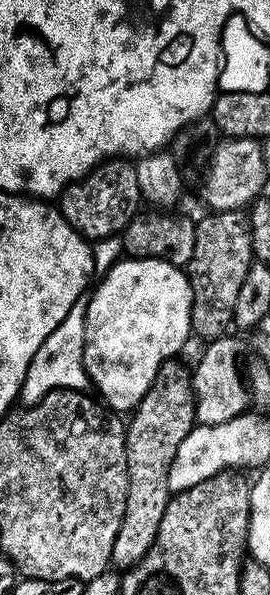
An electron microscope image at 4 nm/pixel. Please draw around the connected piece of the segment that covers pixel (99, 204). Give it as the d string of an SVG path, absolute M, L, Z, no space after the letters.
M105 159L101 161L86 176L72 181L61 191L58 198L58 208L60 214L66 219L66 223L70 223L70 227L74 227L74 231L87 237L89 242L95 243L107 237L120 237L124 228L130 223L130 219L134 219L134 215L141 212L142 209L138 171L135 164L128 159Z

